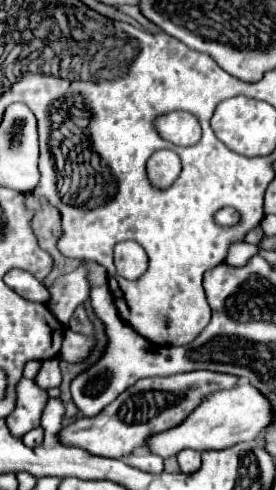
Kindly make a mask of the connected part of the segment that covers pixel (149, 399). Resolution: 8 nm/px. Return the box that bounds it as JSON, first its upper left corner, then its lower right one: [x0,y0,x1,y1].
[59,371,237,459]

